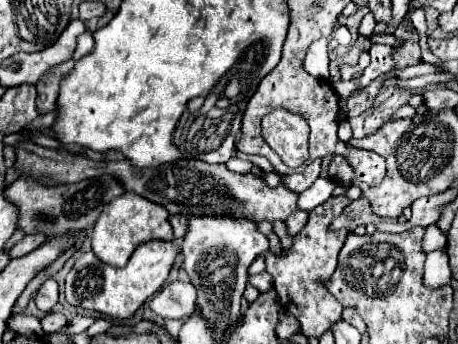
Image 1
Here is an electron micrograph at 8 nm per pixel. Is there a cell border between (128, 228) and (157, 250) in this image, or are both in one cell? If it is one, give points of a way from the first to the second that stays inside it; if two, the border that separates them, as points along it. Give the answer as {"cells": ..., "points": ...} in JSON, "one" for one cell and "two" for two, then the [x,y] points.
{"cells":"two","points":[[92,250],[102,263],[108,263],[108,265],[120,268],[128,264],[136,247],[143,242],[151,241],[152,239],[175,241]]}

